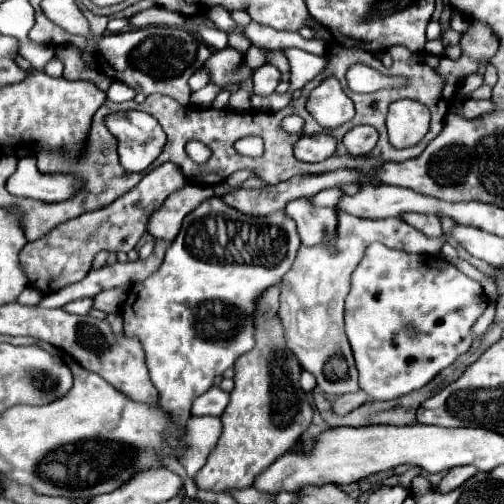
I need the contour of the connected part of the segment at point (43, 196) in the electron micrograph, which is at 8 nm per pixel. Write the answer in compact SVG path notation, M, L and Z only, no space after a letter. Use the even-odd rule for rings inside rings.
M36 157L18 161L16 171L8 177L6 189L14 197L32 197L40 201L62 201L78 191L80 183L70 175L44 175L36 169Z

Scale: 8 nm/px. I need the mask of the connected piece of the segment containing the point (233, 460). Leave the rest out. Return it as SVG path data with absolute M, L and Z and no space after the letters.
M282 283L268 287L258 299L256 299L256 311L254 311L254 339L256 345L252 351L244 353L238 357L234 363L234 389L230 393L230 403L222 413L222 433L218 443L208 455L206 465L196 473L194 481L200 489L210 489L210 491L226 491L226 489L242 489L250 487L254 477L262 473L270 463L274 463L280 455L284 455L296 441L298 437L306 431L306 427L312 421L312 405L306 399L306 393L300 387L300 373L302 367L294 353L286 347L284 341L284 329L282 321L278 317L278 307L280 307L280 289Z

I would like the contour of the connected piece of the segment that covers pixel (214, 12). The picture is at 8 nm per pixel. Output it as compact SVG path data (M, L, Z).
M214 6L206 11L206 15L223 31L236 27L231 19L230 12L221 6Z

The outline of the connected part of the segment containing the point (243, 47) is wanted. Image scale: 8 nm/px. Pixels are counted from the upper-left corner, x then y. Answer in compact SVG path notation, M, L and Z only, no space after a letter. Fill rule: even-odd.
M229 34L228 45L240 51L240 53L245 54L251 43L243 34Z

